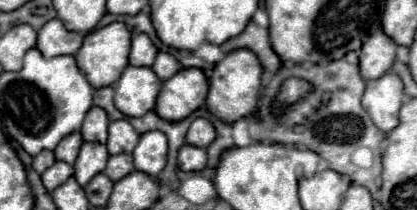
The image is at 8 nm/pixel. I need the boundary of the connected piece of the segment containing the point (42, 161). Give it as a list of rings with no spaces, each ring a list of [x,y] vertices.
[[[45,150],[45,152],[39,152],[35,158],[33,158],[33,168],[35,168],[35,172],[45,172],[51,164],[55,162],[55,156],[53,156],[53,152],[51,150]]]

